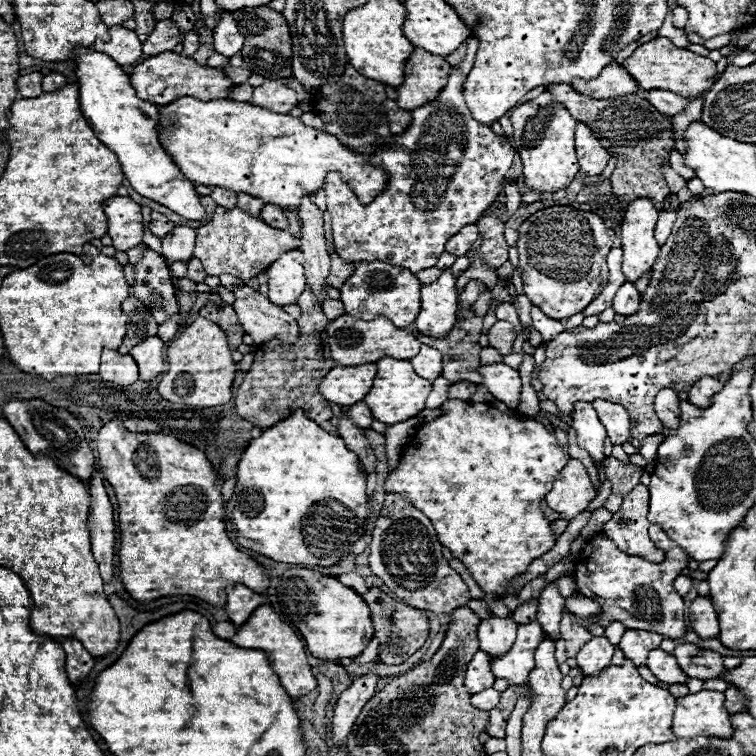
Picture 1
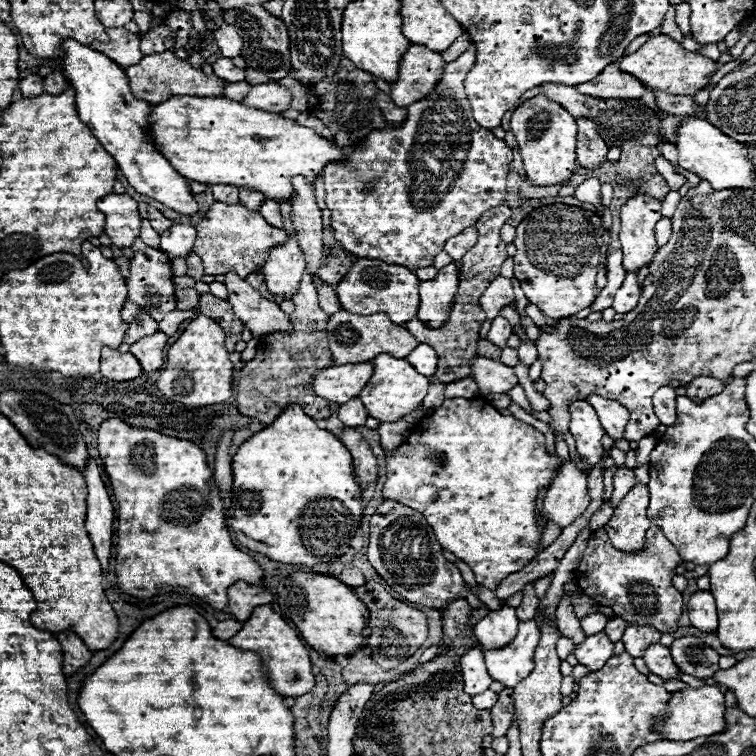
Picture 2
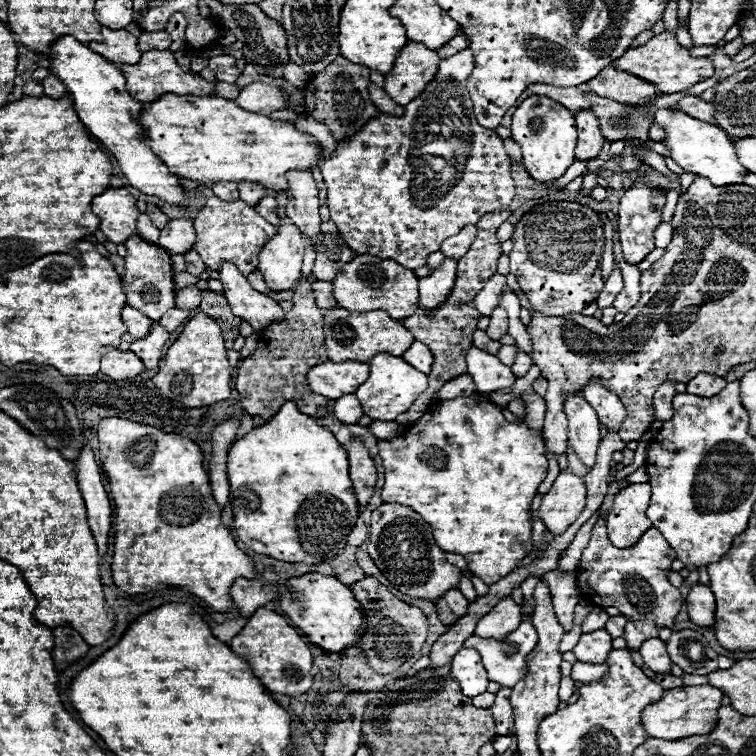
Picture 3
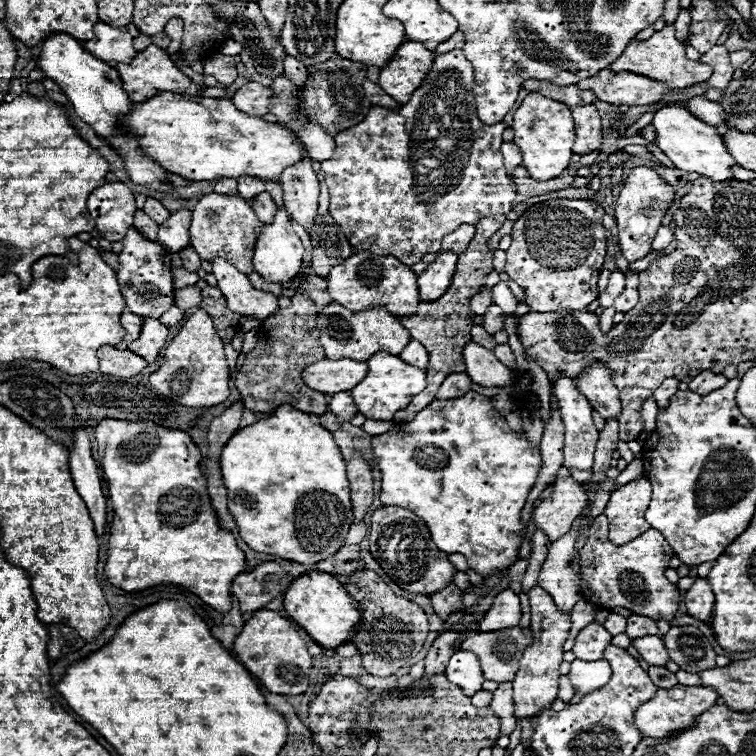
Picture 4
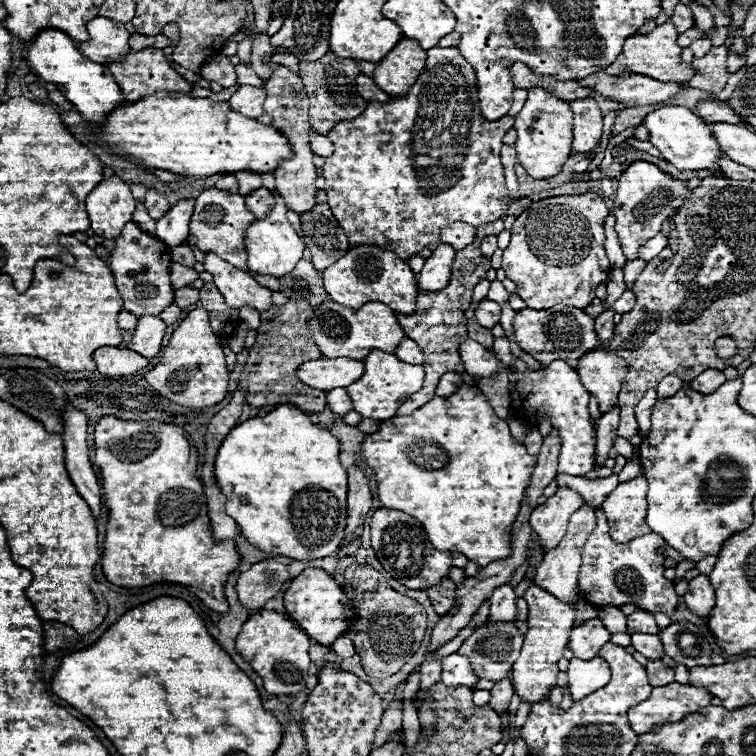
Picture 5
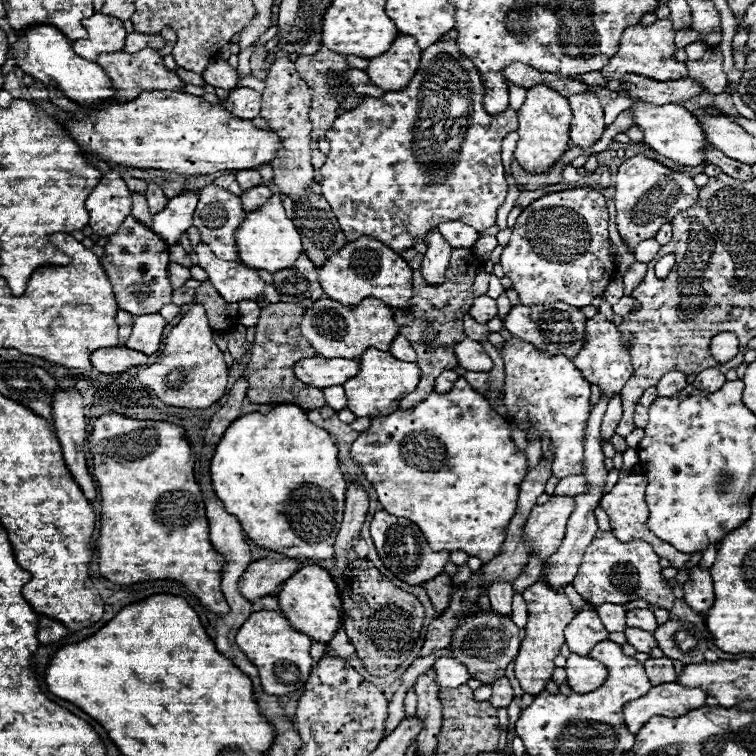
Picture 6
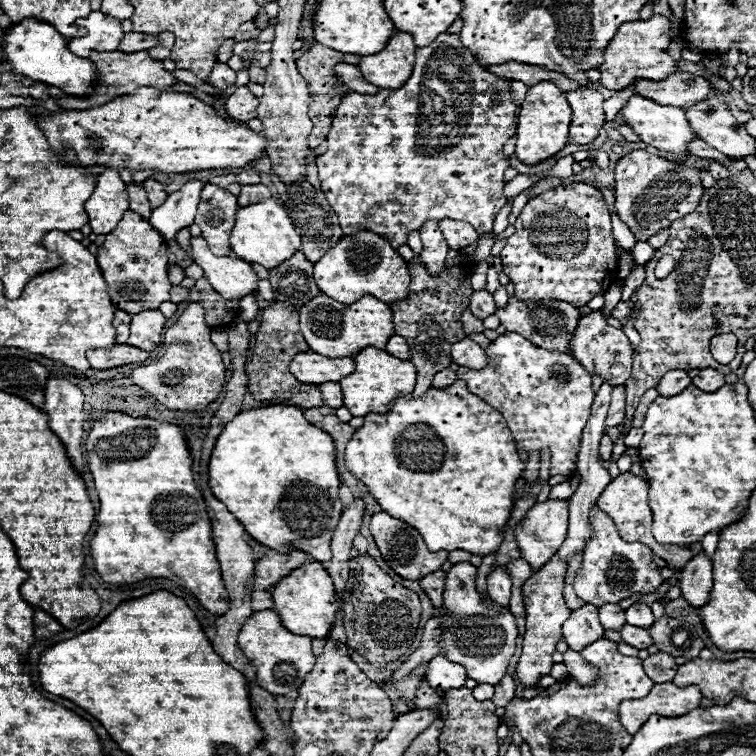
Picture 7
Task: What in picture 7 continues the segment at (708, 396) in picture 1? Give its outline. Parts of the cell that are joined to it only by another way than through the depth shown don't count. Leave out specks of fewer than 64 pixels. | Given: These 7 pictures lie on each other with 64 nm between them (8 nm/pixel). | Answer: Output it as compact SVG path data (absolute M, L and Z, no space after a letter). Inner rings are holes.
M704 368L704 370L700 370L700 374L692 380L692 384L698 386L700 390L704 390L704 392L714 392L714 390L718 390L720 386L724 386L724 374L720 374L720 372L714 370L714 368Z

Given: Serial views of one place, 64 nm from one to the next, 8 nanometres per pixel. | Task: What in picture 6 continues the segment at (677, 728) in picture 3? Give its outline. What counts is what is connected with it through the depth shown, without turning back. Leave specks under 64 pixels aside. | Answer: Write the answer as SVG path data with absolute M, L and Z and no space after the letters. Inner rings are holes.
M676 682L652 686L652 690L640 700L624 706L624 720L632 734L638 734L652 716L680 718L690 710L706 706L708 694L702 688L688 688Z

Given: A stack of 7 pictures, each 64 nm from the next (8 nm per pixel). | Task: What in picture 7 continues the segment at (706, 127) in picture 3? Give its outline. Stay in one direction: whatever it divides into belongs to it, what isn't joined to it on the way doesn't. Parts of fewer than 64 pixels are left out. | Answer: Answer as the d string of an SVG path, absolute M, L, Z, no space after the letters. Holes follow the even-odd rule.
M632 96L628 104L620 110L620 114L626 118L626 124L636 130L636 134L642 138L642 142L662 150L662 152L672 152L686 160L690 156L688 144L698 138L698 134L690 128L690 122L686 118L686 112L678 106L660 106L648 98L642 96Z

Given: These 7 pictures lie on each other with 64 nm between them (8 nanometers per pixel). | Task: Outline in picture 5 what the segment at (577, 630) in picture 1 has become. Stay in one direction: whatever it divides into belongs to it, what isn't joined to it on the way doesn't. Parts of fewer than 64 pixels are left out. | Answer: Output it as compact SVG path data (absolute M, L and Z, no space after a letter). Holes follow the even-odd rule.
M584 504L572 518L570 518L570 524L568 524L568 532L566 536L560 540L560 544L556 548L552 548L550 552L544 554L544 560L542 564L538 566L538 572L536 572L536 586L544 588L546 592L550 592L552 596L556 596L560 602L566 602L566 604L574 604L580 600L580 590L578 590L578 572L580 572L580 556L582 556L582 546L586 542L586 538L590 536L592 528L596 526L596 516L592 512L592 508L588 504Z

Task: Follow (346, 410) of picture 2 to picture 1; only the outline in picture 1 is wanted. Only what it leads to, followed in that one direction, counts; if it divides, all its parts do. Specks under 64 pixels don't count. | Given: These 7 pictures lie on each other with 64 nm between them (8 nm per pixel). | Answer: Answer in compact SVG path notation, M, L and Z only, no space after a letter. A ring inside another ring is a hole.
M364 402L352 404L352 406L348 408L348 416L352 418L354 424L358 424L358 426L364 428L364 430L370 430L370 424L372 424L372 420L374 420L370 408L368 408Z

